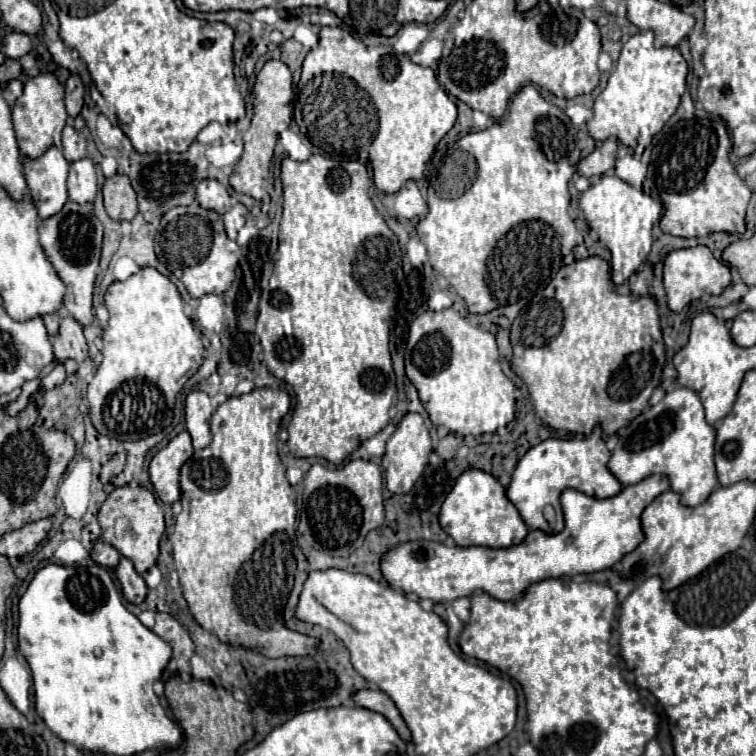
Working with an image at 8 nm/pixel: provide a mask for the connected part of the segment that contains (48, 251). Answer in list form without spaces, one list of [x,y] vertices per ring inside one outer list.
[[[68,200],[56,216],[42,220],[38,226],[42,250],[46,258],[52,262],[56,274],[66,284],[64,310],[68,316],[72,316],[82,326],[90,326],[94,322],[92,292],[94,292],[94,280],[98,274],[98,262],[100,262],[100,250],[102,250],[102,230],[104,230],[98,218],[94,218],[94,224],[92,224],[90,220],[92,212],[94,208],[90,204],[80,206]]]

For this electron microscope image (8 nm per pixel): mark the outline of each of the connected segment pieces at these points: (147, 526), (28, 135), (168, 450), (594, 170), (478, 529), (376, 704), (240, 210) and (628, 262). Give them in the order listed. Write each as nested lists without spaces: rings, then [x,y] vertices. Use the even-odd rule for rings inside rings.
[[[124,486],[124,488],[116,488],[108,500],[102,504],[100,512],[98,512],[98,520],[104,532],[104,542],[112,544],[122,556],[130,558],[134,562],[136,572],[146,572],[148,568],[152,568],[160,556],[160,538],[164,534],[164,512],[158,506],[154,494],[142,486]],[[116,518],[128,518],[130,520],[130,530],[126,532],[126,540],[122,540],[120,536],[114,534],[114,522]]]
[[[46,72],[24,82],[24,92],[12,108],[12,122],[16,130],[16,140],[20,152],[26,158],[40,158],[50,146],[62,146],[62,128],[66,126],[68,114],[64,108],[64,86],[56,80],[54,74]]]
[[[188,432],[172,438],[150,462],[150,480],[164,504],[180,500],[180,468],[194,454]]]
[[[608,138],[606,142],[602,142],[602,146],[598,146],[592,154],[588,154],[586,158],[582,158],[578,162],[578,174],[592,178],[592,176],[602,176],[606,172],[610,172],[614,168],[614,160],[616,160],[616,146],[618,142],[614,138]]]
[[[466,470],[454,484],[452,492],[442,504],[440,524],[458,546],[486,546],[486,548],[508,548],[524,542],[528,526],[518,514],[516,506],[508,500],[506,488],[482,470]]]
[[[368,688],[368,690],[356,692],[354,694],[354,702],[358,706],[362,706],[362,708],[368,708],[368,710],[374,710],[374,712],[380,712],[382,716],[386,716],[386,720],[396,728],[400,738],[406,740],[406,742],[412,742],[410,730],[408,730],[404,718],[400,716],[396,704],[390,700],[388,694],[384,694],[382,690],[376,690],[376,688]]]
[[[236,204],[232,210],[228,210],[228,212],[224,212],[224,214],[220,215],[222,215],[222,220],[224,220],[224,226],[226,226],[226,234],[228,234],[228,238],[230,238],[230,240],[236,240],[236,232],[244,226],[246,216],[248,216],[246,206]]]
[[[602,176],[586,192],[580,194],[578,204],[584,212],[588,226],[610,250],[612,281],[616,286],[624,284],[650,254],[650,246],[653,244],[652,229],[662,214],[660,200],[632,188],[618,176]]]

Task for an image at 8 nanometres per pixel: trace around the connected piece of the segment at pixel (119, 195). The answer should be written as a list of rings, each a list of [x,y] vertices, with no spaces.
[[[116,174],[112,178],[106,178],[102,194],[106,212],[112,220],[132,220],[138,214],[136,192],[132,190],[128,176]]]

